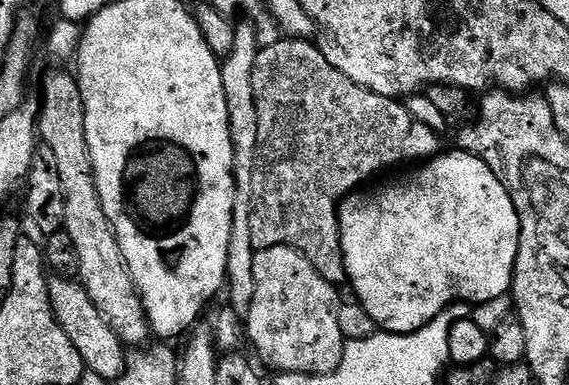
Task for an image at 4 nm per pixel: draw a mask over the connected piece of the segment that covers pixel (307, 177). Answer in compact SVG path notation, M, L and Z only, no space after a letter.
M290 37L279 39L273 45L265 44L260 50L260 54L254 59L254 99L258 103L258 143L256 144L256 158L254 159L254 199L250 207L250 239L254 243L256 250L266 247L290 247L297 249L306 259L312 261L313 267L332 285L340 287L347 282L348 272L346 263L342 255L342 243L340 242L340 202L347 197L349 193L359 190L363 181L371 179L375 173L383 171L387 165L400 165L403 161L423 162L425 159L431 159L441 152L440 141L437 130L426 127L410 115L407 104L403 100L386 95L378 95L342 75L326 55L322 55L319 44L313 43L308 39L299 37Z

